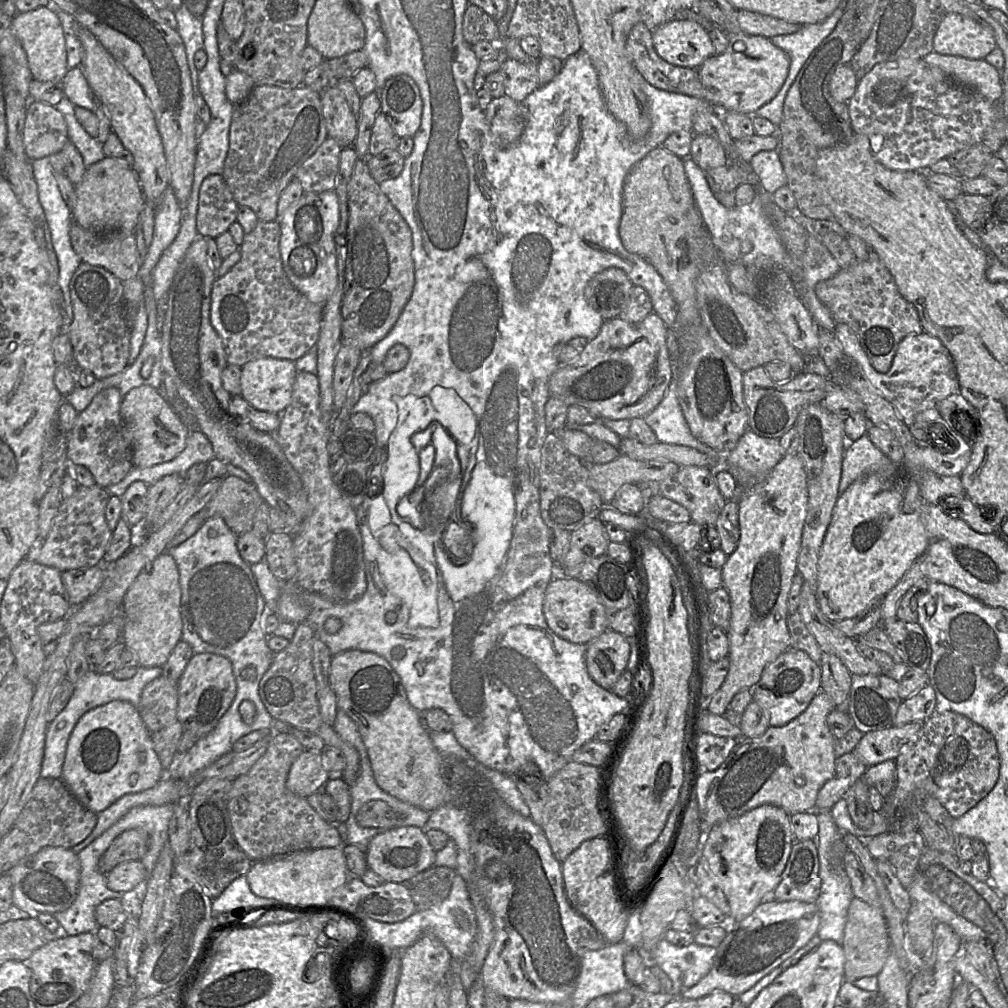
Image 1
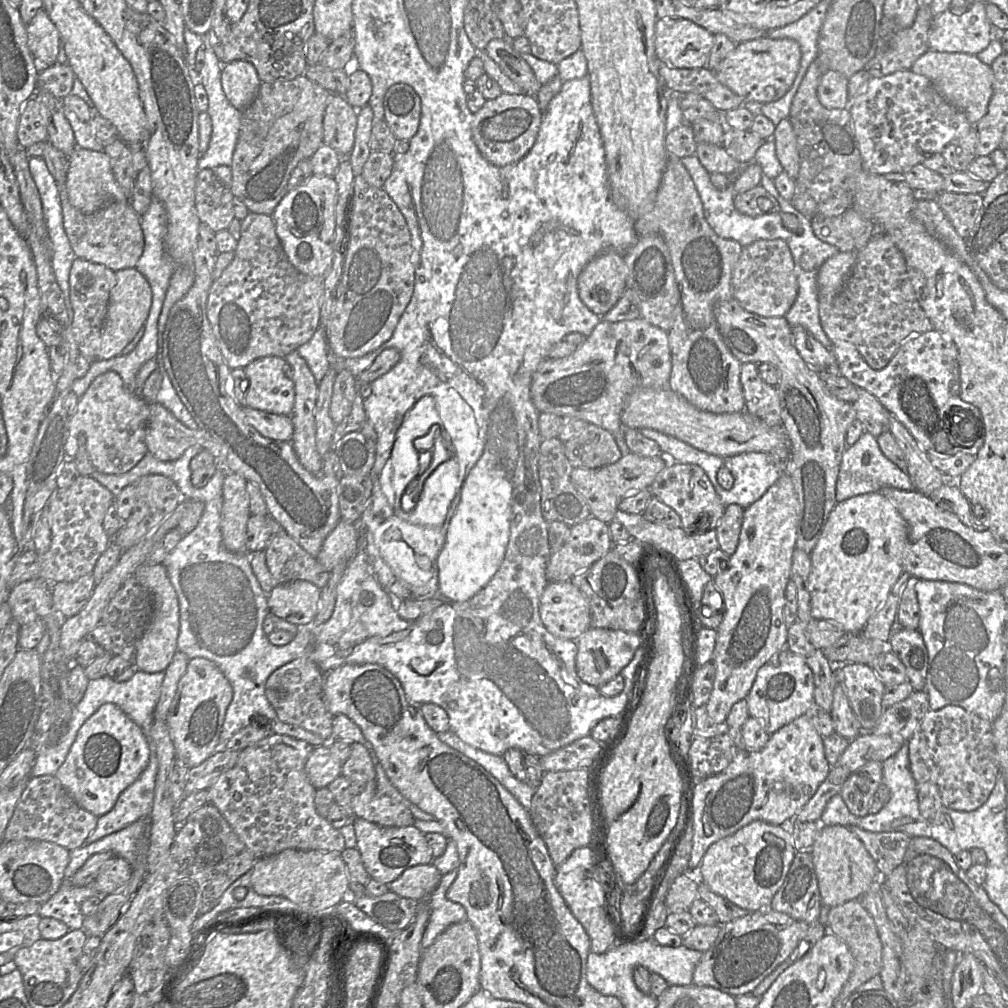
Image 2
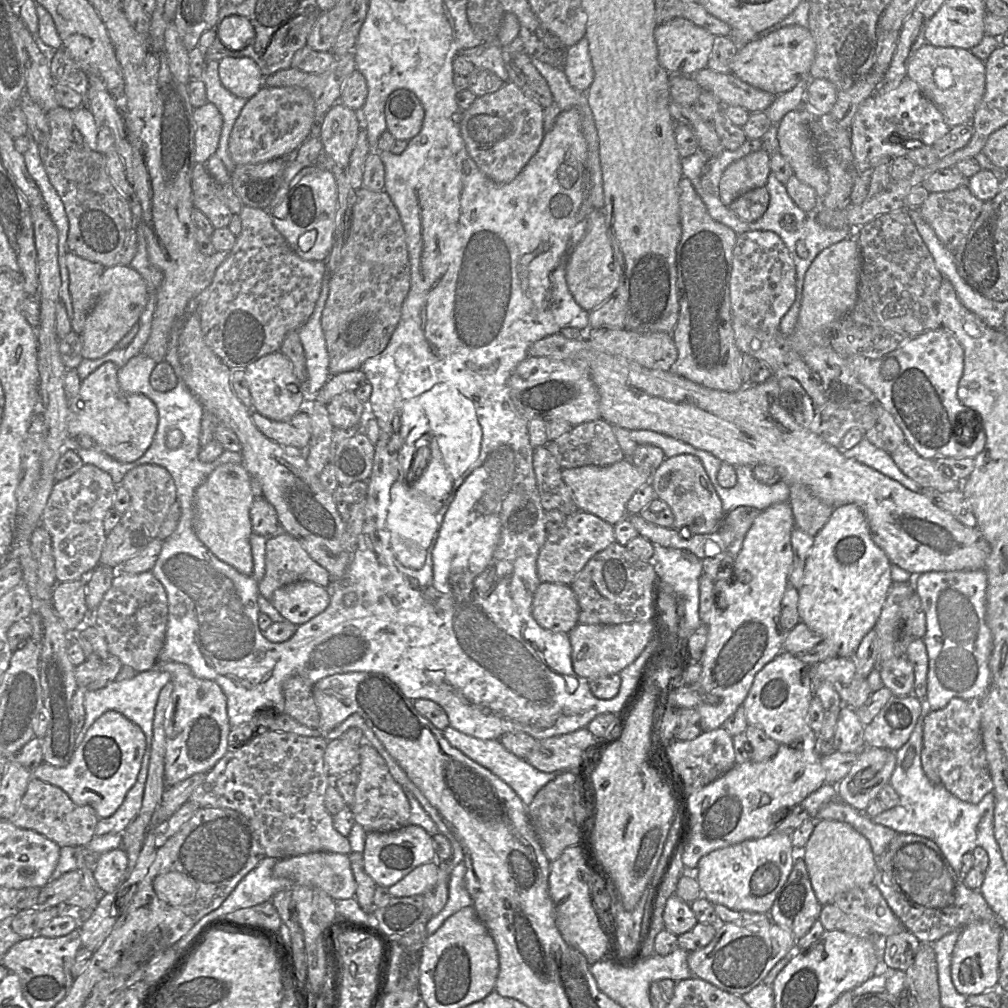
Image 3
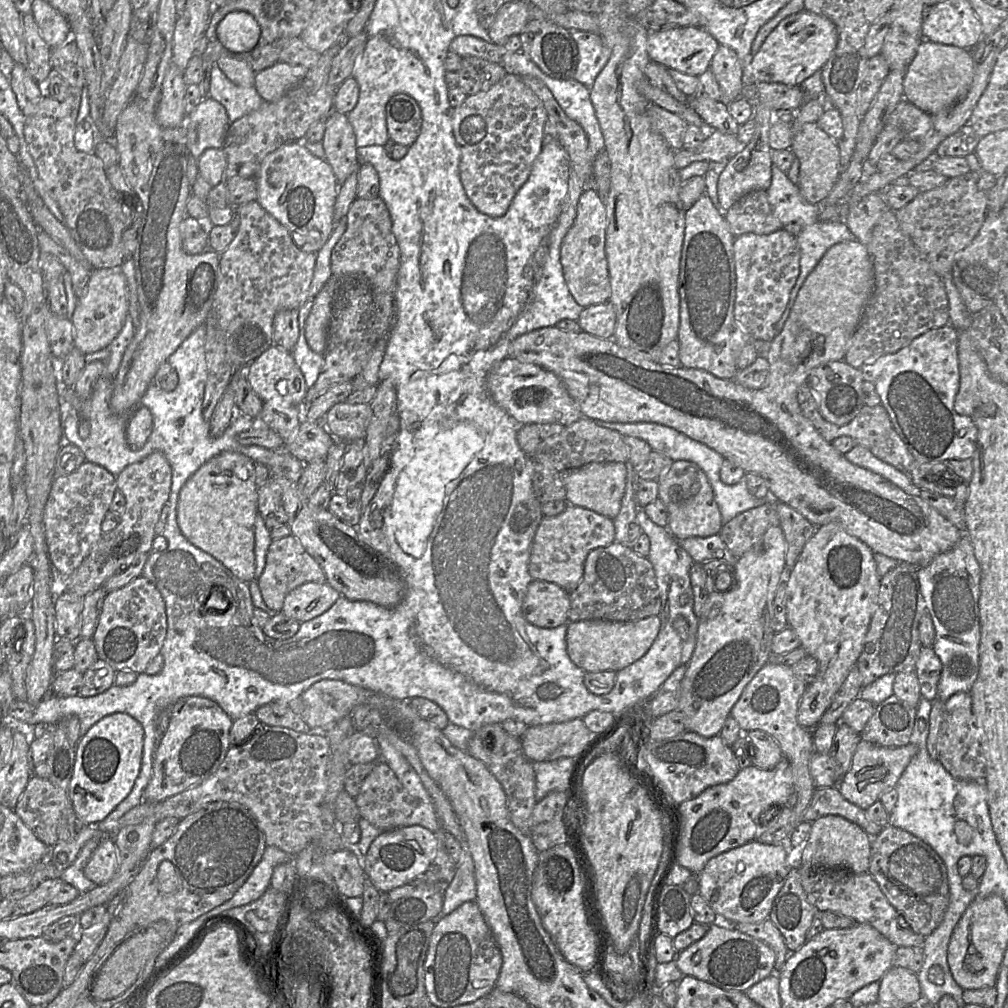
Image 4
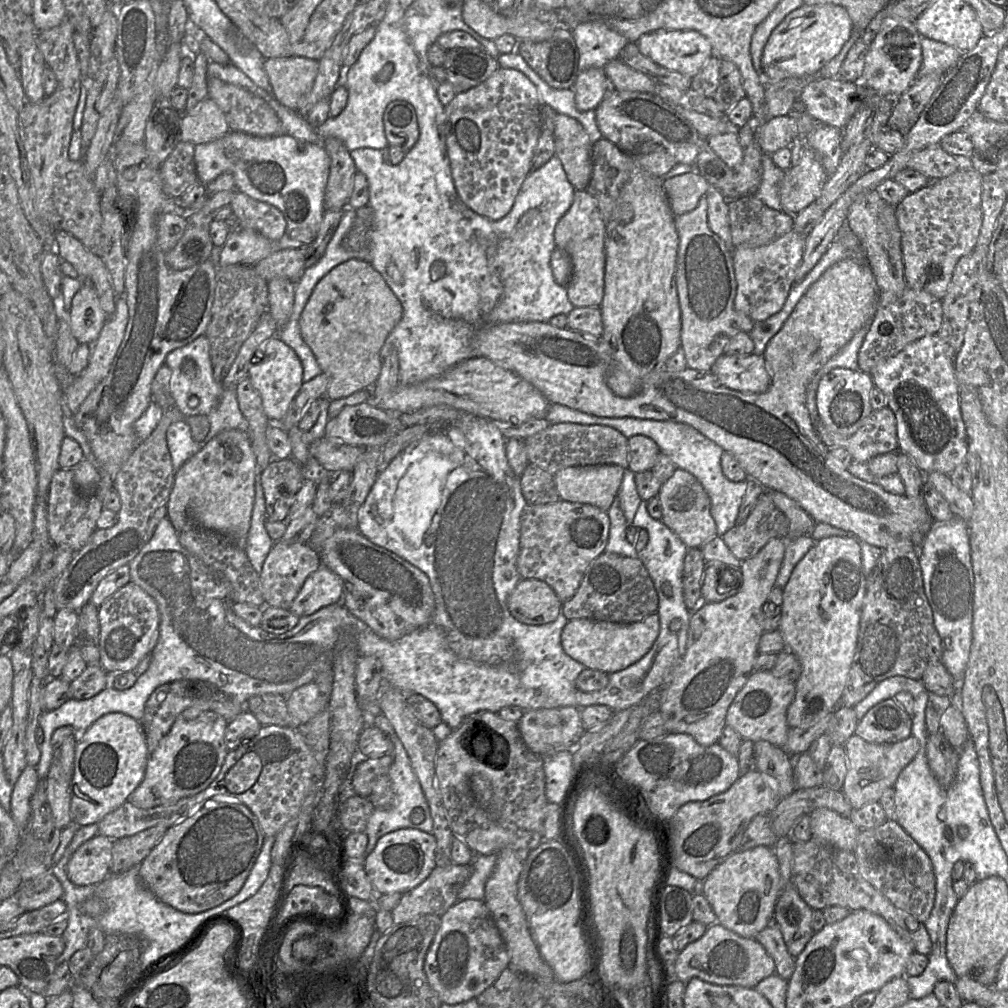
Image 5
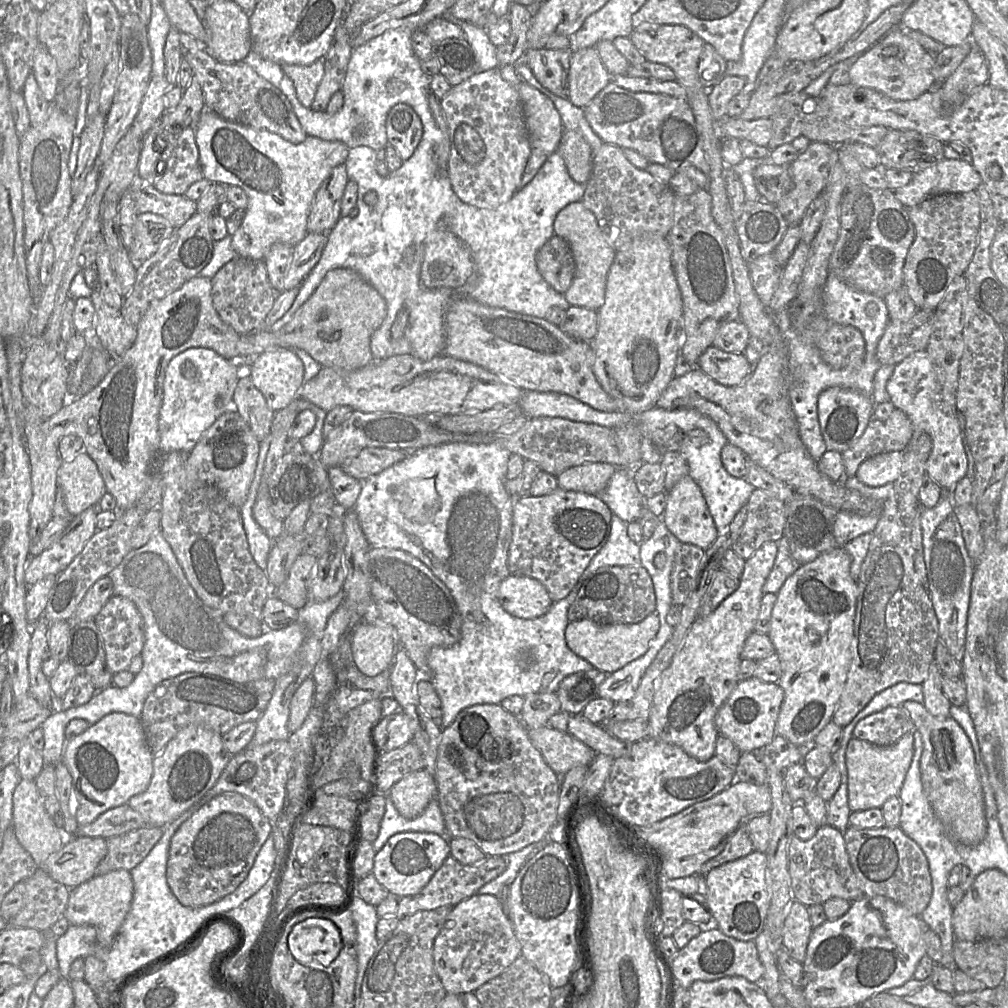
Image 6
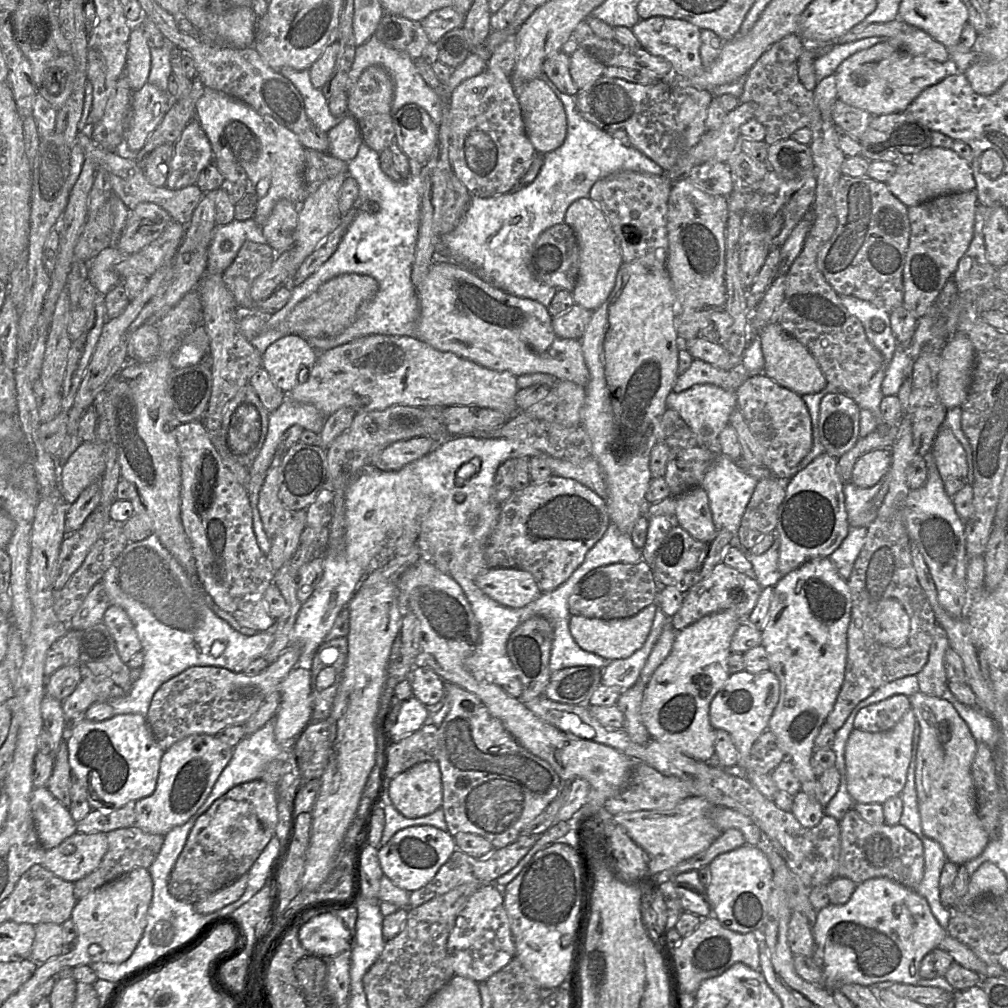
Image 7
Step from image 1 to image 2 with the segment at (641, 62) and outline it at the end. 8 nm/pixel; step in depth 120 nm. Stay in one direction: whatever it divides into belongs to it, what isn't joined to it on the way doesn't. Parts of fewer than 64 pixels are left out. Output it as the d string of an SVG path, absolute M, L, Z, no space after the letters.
M660 61L658 74L670 92L697 94L707 99L721 113L745 105L744 100L723 85L708 67L677 69Z

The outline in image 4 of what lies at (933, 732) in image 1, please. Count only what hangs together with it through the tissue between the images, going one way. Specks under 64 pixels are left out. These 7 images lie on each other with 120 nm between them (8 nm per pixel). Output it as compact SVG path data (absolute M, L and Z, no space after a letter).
M970 693L953 694L944 702L937 739L937 760L955 779L985 782L986 761L980 743L980 731L975 726Z

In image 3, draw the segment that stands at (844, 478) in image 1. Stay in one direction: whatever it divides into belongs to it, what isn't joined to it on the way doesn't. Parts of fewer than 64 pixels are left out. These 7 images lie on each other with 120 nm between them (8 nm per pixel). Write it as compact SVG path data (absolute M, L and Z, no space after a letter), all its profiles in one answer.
M865 437L854 447L848 450L842 450L845 457L854 459L891 479L896 480L905 488L913 492L918 492L921 486L908 478L895 464L891 455L877 448Z

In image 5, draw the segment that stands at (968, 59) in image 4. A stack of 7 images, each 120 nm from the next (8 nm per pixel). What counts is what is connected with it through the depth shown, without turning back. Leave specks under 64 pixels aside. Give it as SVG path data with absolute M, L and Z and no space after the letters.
M927 37L921 38L922 64L918 77L933 73L944 75L958 61L961 52L956 48Z

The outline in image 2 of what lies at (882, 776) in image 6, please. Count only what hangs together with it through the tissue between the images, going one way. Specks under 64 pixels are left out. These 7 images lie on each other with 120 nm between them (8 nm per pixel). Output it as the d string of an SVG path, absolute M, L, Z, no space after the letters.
M870 761L853 771L844 782L840 795L849 811L858 817L868 815L871 800L882 783L883 762Z

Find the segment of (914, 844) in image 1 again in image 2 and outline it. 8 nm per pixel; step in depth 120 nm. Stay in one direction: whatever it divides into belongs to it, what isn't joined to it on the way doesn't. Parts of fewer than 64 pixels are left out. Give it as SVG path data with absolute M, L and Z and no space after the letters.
M848 826L864 844L876 862L880 876L885 878L898 867L905 856L911 837L904 832L870 832Z

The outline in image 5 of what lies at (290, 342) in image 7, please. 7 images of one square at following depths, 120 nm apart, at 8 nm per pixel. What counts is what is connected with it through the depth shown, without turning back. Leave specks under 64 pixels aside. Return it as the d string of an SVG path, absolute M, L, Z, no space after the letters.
M277 336L269 339L251 359L248 378L262 398L264 412L272 424L279 424L299 392L303 382L303 367L297 354Z

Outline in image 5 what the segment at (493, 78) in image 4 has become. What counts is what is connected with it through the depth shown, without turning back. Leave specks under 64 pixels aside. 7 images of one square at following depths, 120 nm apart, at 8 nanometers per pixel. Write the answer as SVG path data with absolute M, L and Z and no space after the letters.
M453 48L447 50L442 67L447 81L457 94L481 84L497 71L500 65L497 59L482 49Z

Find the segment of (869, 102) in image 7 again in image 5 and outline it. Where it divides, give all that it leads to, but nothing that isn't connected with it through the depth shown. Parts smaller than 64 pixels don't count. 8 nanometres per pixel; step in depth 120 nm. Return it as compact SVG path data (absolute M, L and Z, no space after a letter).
M888 16L883 20L881 28L874 34L872 44L866 56L860 83L874 90L883 97L899 97L907 91L918 77L922 64L921 34L918 32L916 19Z

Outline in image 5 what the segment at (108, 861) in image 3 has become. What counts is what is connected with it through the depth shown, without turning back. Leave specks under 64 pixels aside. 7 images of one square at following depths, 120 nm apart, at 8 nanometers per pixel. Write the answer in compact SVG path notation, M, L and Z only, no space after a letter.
M97 834L84 842L67 863L68 879L85 886L102 882L110 875L113 840Z

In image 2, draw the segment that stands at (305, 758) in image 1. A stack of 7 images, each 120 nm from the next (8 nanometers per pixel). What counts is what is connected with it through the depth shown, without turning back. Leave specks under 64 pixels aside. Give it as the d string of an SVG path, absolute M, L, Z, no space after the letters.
M329 743L315 747L305 764L309 782L315 789L327 787L341 775L343 763L331 752Z

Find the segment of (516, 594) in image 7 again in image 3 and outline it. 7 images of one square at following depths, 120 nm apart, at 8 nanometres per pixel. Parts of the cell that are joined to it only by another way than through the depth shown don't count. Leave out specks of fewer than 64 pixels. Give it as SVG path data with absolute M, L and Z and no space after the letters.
M541 582L532 598L532 616L544 629L569 633L579 624L579 604L571 586Z

